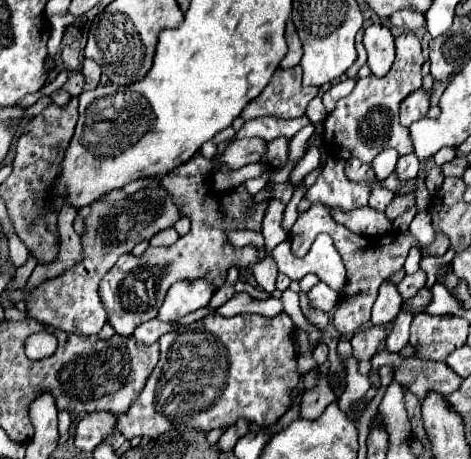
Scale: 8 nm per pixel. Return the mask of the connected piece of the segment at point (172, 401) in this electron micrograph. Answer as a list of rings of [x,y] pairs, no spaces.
[[[215,313],[189,325],[179,323],[177,329],[161,335],[161,359],[151,371],[143,391],[133,401],[133,405],[117,417],[117,429],[127,441],[131,441],[139,435],[155,439],[161,433],[181,425],[211,431],[225,425],[233,425],[241,417],[261,427],[273,425],[293,405],[289,391],[299,383],[295,359],[297,351],[293,339],[295,327],[287,313],[281,313],[273,319],[249,313],[227,319]]]

